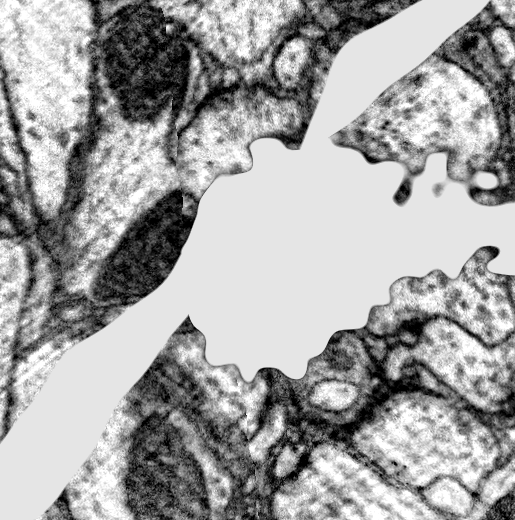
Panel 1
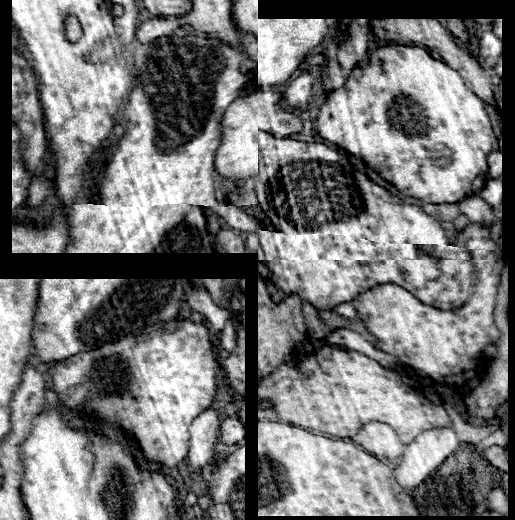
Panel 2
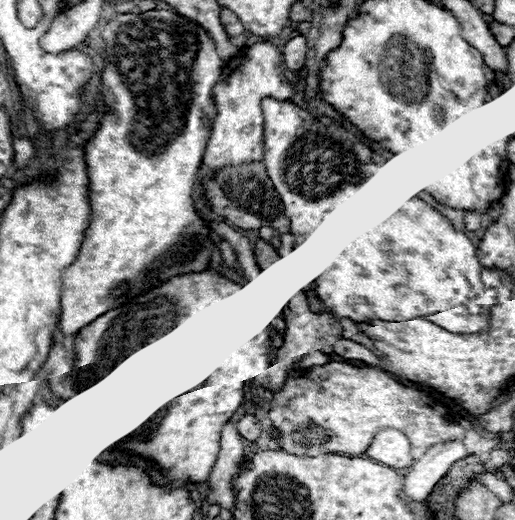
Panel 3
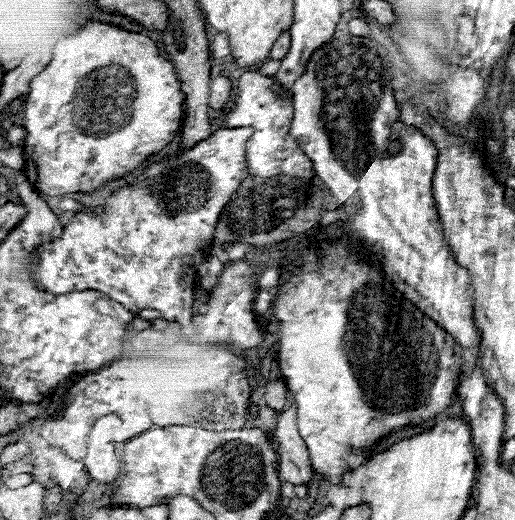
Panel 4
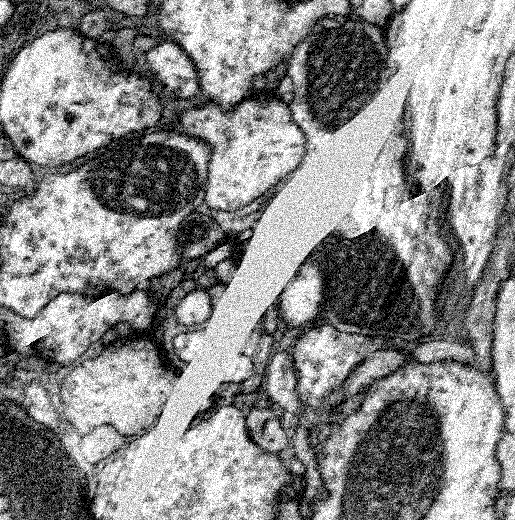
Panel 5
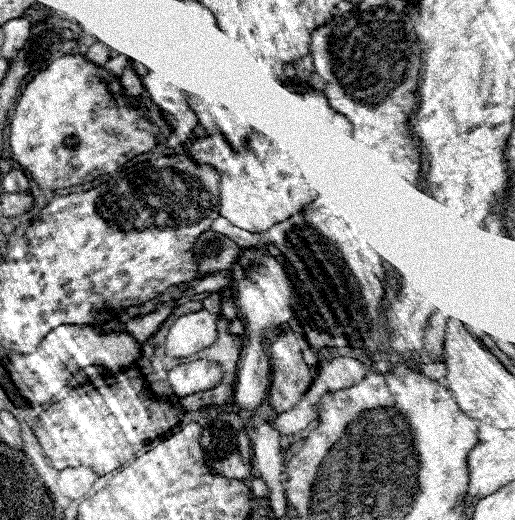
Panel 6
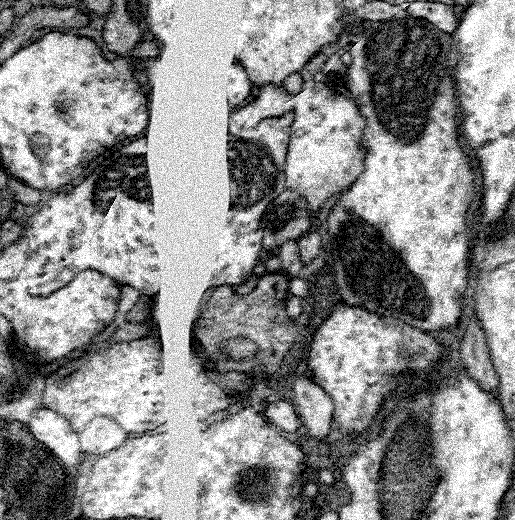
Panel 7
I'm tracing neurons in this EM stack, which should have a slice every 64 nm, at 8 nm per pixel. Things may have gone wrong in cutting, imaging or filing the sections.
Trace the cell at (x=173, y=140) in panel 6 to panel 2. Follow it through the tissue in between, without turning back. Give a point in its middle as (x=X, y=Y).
(x=297, y=93)

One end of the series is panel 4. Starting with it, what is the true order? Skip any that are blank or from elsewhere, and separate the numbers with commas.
4, 3, 2, 7, 1, 5, 6

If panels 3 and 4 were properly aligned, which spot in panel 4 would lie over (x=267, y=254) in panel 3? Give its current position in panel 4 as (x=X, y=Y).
(x=233, y=281)

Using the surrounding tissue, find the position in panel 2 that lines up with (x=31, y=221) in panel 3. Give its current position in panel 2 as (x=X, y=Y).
(x=16, y=242)

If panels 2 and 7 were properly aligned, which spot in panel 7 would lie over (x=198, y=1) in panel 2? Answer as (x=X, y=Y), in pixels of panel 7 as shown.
(x=366, y=6)

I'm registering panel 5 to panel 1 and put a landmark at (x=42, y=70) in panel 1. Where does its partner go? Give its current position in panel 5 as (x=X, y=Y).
(x=458, y=102)

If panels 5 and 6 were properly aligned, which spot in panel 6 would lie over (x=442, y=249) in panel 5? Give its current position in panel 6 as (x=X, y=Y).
(x=392, y=273)

